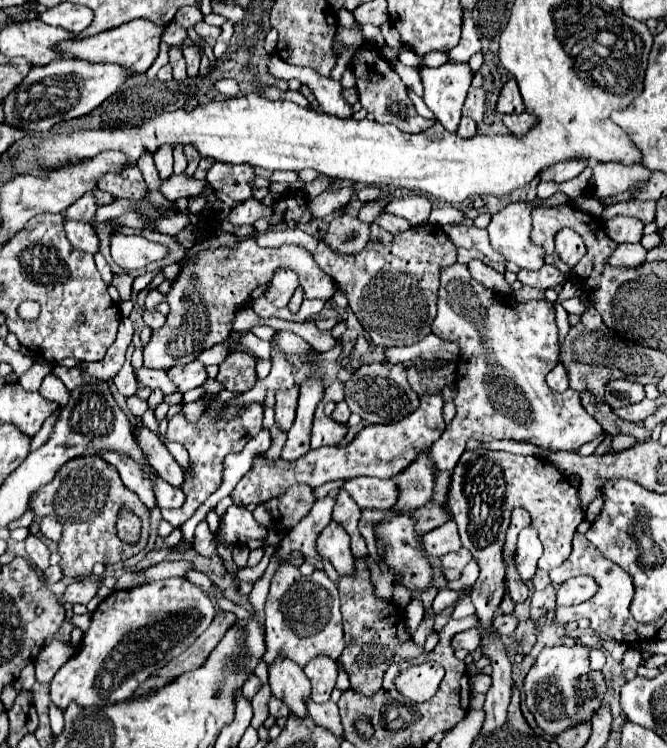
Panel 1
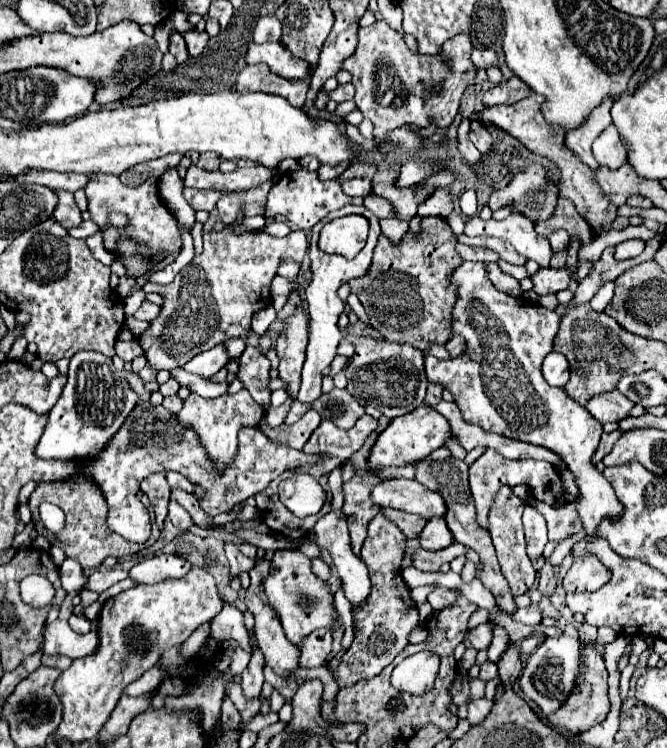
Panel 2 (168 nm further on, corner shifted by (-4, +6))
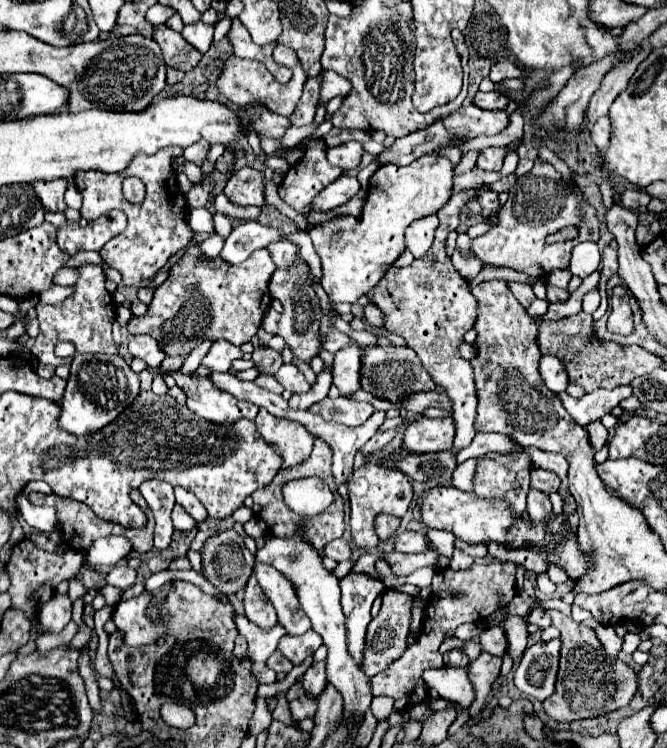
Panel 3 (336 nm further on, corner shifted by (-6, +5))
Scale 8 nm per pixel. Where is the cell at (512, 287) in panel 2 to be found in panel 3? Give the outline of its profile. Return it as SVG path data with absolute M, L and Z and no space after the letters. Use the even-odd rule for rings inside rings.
M510 283L510 289L512 289L514 297L516 297L526 309L528 309L530 303L536 299L534 293L532 293L532 285L528 285L528 283Z

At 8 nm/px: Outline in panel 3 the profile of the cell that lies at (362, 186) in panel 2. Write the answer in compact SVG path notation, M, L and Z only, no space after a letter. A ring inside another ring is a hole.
M342 175L338 177L334 183L330 183L326 187L326 191L320 191L316 197L314 197L314 203L312 203L312 209L314 211L332 211L340 205L344 205L348 199L352 199L356 193L360 191L360 183L354 175Z

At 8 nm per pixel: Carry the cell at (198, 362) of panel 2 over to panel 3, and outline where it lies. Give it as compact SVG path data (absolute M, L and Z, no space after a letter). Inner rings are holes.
M218 339L218 341L214 341L212 349L202 359L202 363L208 365L212 371L230 371L232 361L240 359L240 357L244 357L240 347L234 347L232 343L226 343L226 339Z

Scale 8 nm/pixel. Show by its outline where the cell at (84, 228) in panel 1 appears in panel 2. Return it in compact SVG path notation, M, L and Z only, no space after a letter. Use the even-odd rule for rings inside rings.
M56 190L56 194L58 194L58 198L60 198L60 204L56 206L56 210L54 210L52 216L54 216L66 230L76 228L76 226L82 222L82 212L80 212L80 208L78 208L76 202L74 202L74 194L72 194L72 192L64 192L64 190Z

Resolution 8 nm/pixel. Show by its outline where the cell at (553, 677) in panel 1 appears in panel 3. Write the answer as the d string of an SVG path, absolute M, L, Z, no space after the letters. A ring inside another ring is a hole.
M552 639L548 643L538 641L538 643L526 647L524 655L514 665L514 685L530 699L538 699L538 701L548 699L554 693L558 659L560 659L560 639Z

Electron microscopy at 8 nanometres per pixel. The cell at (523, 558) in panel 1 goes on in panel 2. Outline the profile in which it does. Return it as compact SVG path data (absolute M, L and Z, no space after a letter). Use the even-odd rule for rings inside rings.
M526 506L524 516L524 534L526 534L526 544L528 544L528 556L530 560L536 560L542 556L542 550L548 542L546 536L546 520L542 518L542 514L536 512L534 506Z

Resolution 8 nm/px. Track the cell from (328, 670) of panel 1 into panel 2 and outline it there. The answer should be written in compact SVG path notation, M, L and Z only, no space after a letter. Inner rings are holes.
M328 628L314 630L314 634L310 634L304 640L304 646L300 648L300 666L302 668L326 666L330 652L332 652L332 632Z

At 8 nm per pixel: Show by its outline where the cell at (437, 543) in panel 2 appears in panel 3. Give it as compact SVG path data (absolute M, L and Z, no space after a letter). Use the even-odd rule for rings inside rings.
M404 531L404 533L398 533L394 537L394 551L418 553L418 551L426 551L426 549L428 549L428 543L426 543L426 535L424 533Z

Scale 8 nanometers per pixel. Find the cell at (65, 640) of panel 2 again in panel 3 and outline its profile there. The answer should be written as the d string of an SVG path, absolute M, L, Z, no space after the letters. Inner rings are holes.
M56 593L50 601L42 605L42 611L38 613L38 621L48 627L52 633L60 633L66 623L72 617L72 601L68 595Z

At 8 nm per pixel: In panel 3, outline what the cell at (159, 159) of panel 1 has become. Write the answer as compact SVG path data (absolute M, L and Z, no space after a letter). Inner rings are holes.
M198 245L188 247L182 259L172 265L170 277L156 289L146 315L132 317L126 325L132 335L146 333L158 339L166 355L188 355L204 339L248 343L258 333L272 303L268 281L274 273L274 261L266 249L254 251L240 265L226 263L220 257L198 261L198 255L202 255Z

